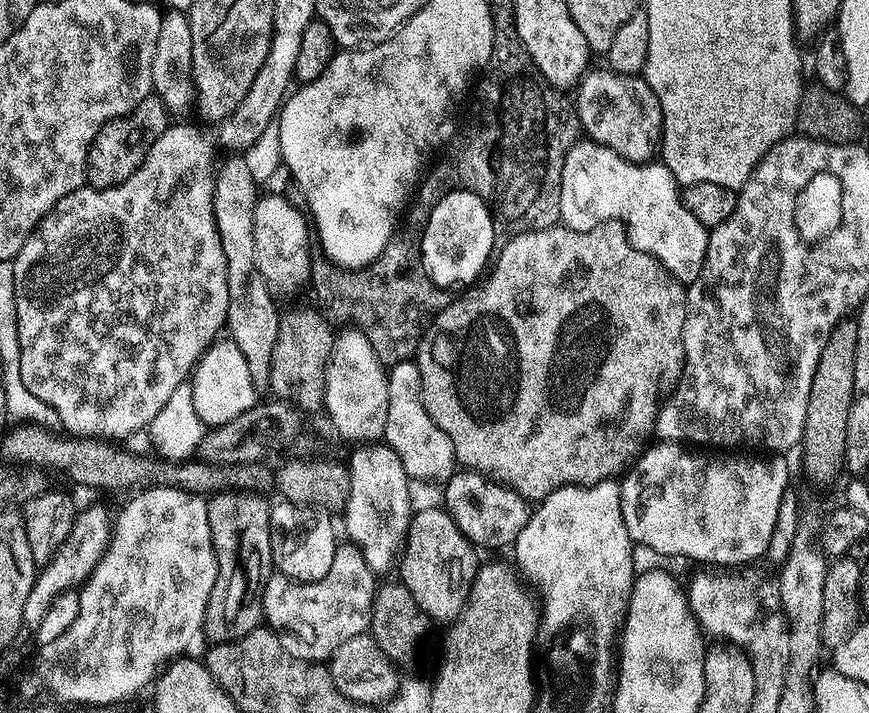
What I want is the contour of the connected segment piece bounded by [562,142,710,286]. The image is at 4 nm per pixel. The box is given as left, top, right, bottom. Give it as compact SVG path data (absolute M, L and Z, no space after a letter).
M595 142L587 143L577 143L572 149L568 173L564 179L563 215L574 224L590 224L607 216L626 218L632 224L632 236L637 248L645 248L647 252L658 254L680 280L689 286L695 284L706 266L710 228L709 225L698 222L694 214L690 214L679 204L669 169L664 166L632 167L619 160L606 146Z

